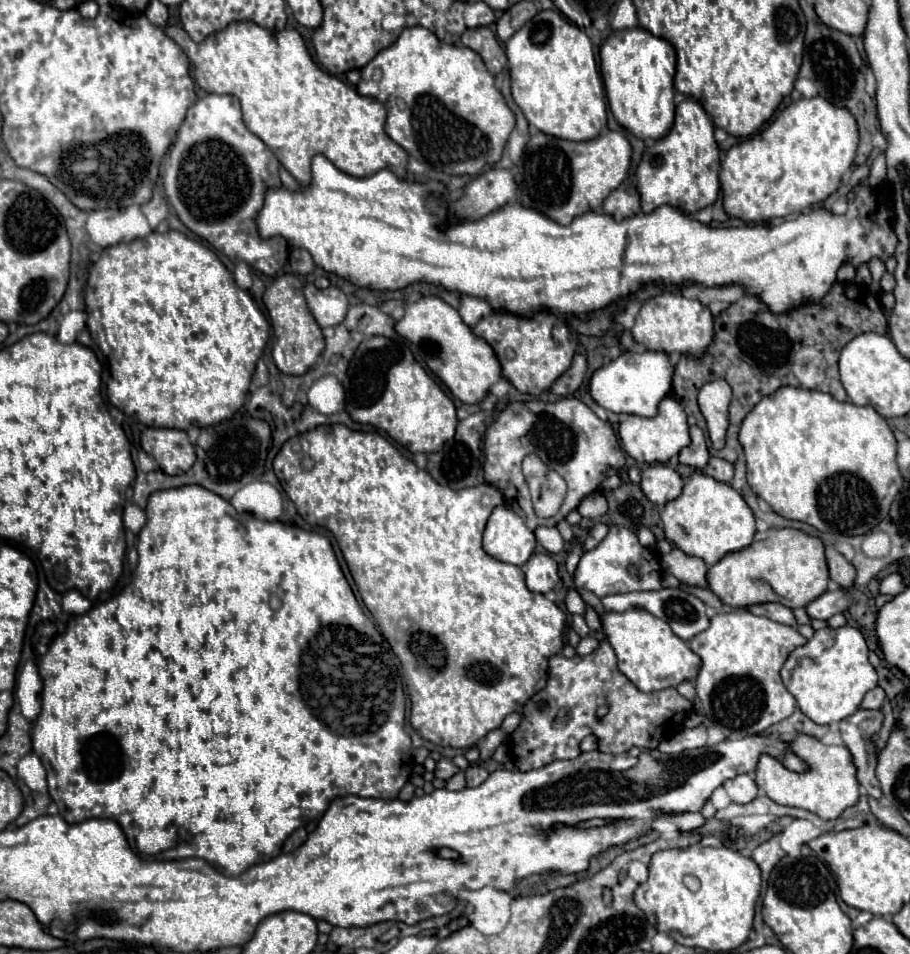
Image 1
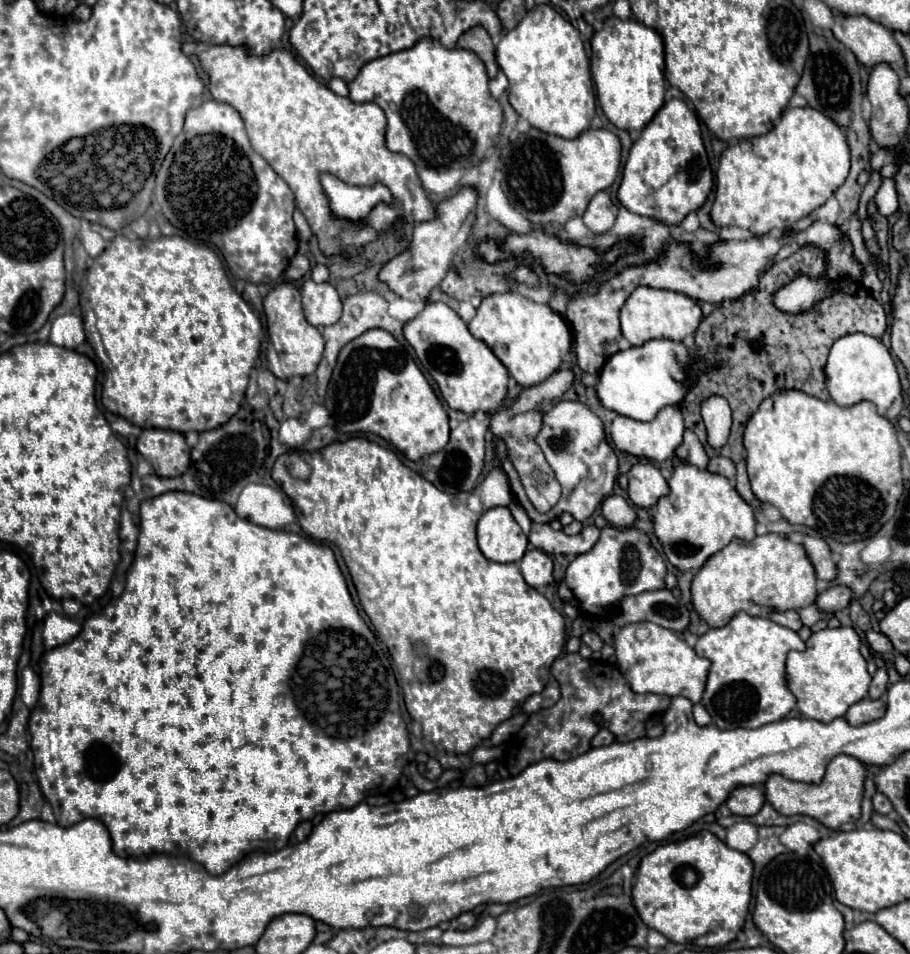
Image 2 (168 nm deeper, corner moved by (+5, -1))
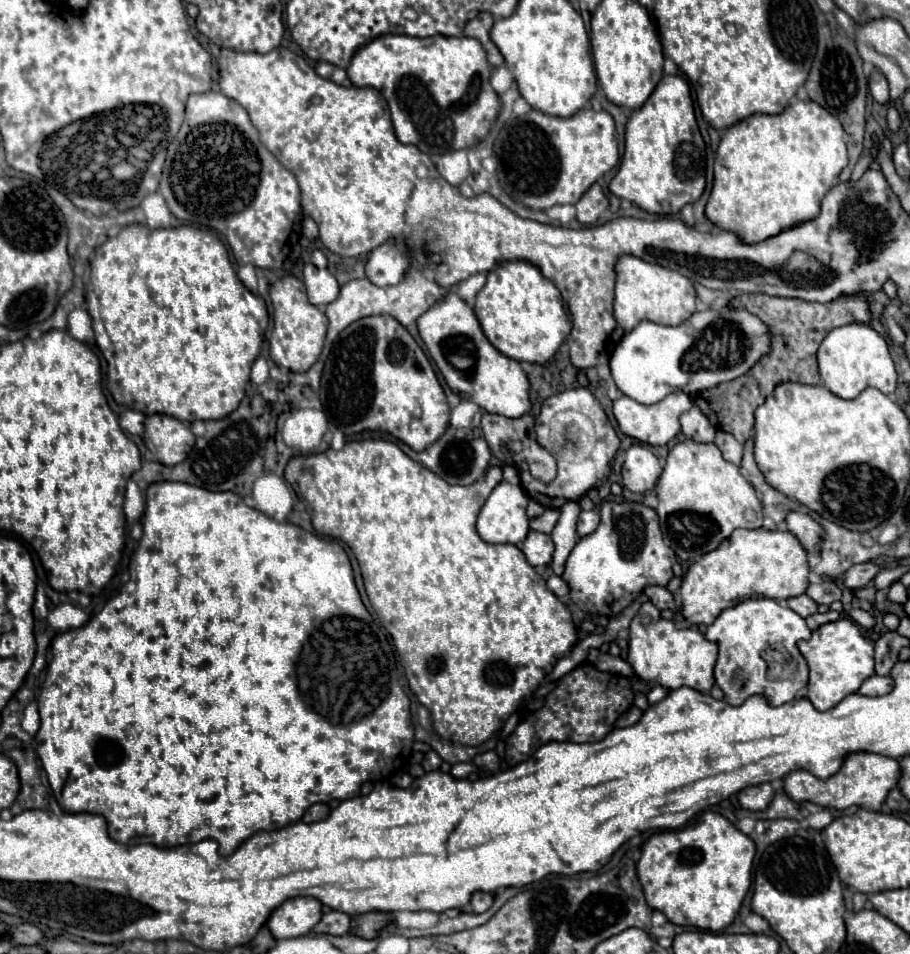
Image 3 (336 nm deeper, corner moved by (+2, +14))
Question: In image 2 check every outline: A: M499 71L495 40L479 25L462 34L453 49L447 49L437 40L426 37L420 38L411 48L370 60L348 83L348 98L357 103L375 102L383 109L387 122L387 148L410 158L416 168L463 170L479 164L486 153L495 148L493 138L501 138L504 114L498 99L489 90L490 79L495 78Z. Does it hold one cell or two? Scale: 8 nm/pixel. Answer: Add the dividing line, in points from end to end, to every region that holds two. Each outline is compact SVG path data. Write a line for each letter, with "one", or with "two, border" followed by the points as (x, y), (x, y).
A: two, border (457, 47), (463, 47), (472, 51), (484, 65), (489, 79)

